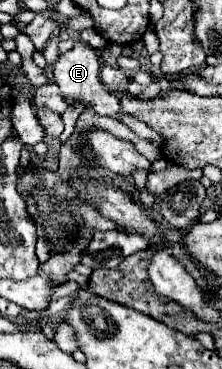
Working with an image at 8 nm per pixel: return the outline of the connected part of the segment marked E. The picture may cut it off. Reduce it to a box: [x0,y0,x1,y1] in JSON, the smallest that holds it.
[55,40,163,146]

